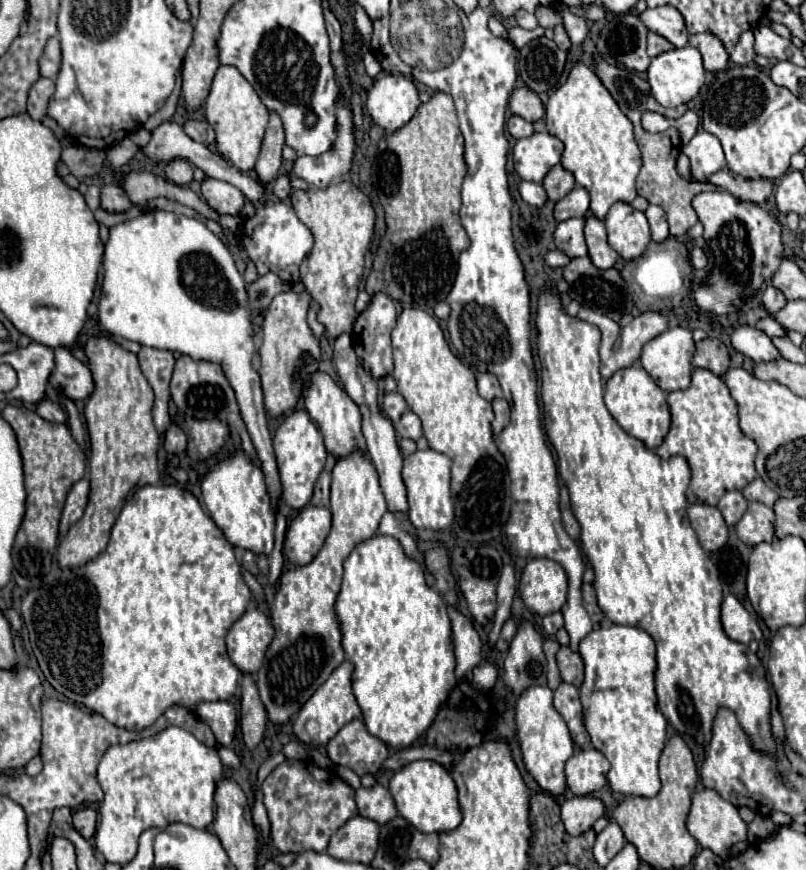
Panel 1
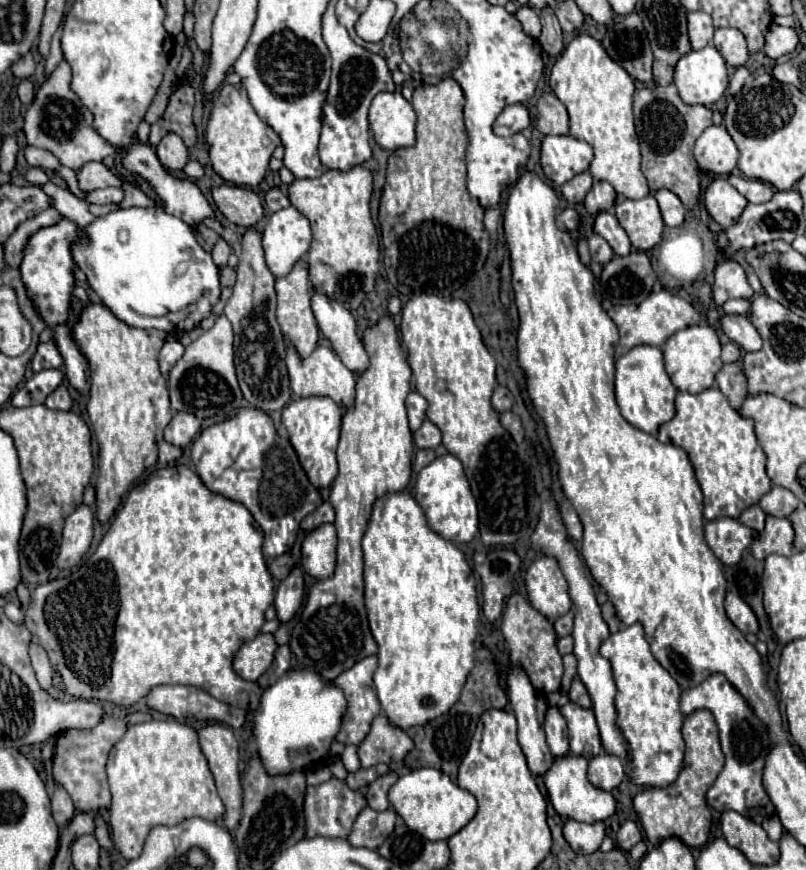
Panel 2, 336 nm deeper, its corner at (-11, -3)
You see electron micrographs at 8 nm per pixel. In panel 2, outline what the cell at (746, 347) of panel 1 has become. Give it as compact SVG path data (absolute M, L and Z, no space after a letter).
M741 314L741 316L723 316L719 320L723 334L733 340L735 344L739 344L745 352L757 352L763 344L763 340L759 340L759 332L755 332L755 326L751 324L751 320Z

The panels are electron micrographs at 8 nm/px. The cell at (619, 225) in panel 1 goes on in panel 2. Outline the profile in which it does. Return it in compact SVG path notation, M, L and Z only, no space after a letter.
M645 196L641 200L625 198L617 202L615 214L619 224L625 228L633 248L651 250L655 244L661 242L665 224L653 196Z

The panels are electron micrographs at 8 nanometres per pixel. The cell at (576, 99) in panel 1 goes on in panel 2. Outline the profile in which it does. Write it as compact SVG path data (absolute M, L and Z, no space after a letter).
M577 34L569 46L561 52L557 62L551 68L551 78L549 86L555 92L555 96L565 104L569 112L569 126L571 126L571 136L577 140L585 140L593 152L595 158L591 162L589 172L593 174L593 180L607 180L615 192L623 198L643 198L649 194L645 176L641 172L641 152L639 152L639 142L633 126L633 92L635 92L635 80L615 62L607 56L605 48L601 42L597 42L589 34Z

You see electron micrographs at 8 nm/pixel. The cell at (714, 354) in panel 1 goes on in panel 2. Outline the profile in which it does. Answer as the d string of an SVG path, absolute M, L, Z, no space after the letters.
M725 364L719 374L717 374L717 386L719 390L727 396L729 404L739 410L743 400L747 398L747 380L745 374L741 370L741 366L735 364Z

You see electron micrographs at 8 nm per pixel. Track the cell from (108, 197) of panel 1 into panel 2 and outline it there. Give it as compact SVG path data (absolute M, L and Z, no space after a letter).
M117 186L91 190L85 196L85 202L89 202L89 204L119 204L121 200L123 200L123 190Z

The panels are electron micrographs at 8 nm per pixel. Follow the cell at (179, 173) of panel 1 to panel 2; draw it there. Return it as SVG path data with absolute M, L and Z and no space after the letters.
M167 132L163 140L157 144L155 152L167 170L177 172L177 170L183 170L183 166L187 164L187 148L175 132Z

